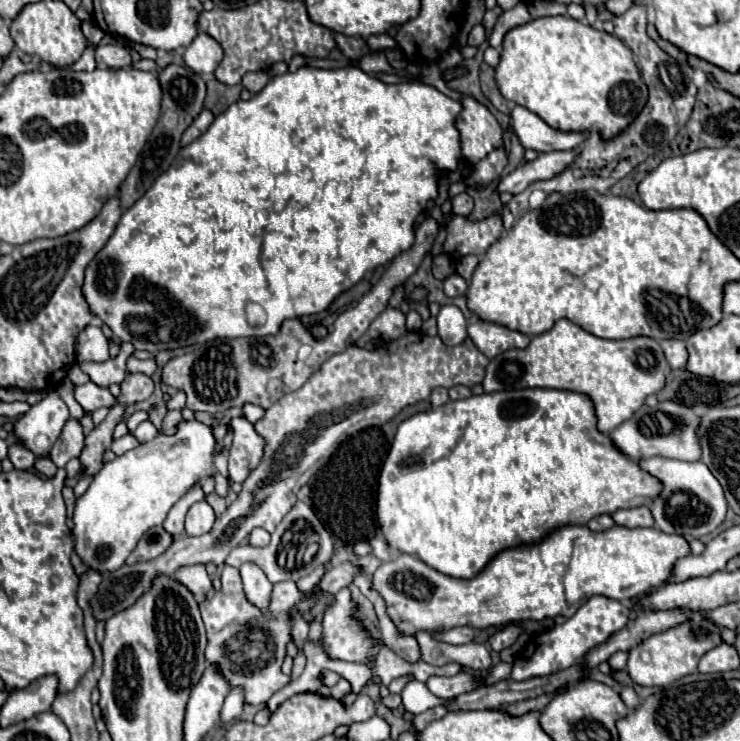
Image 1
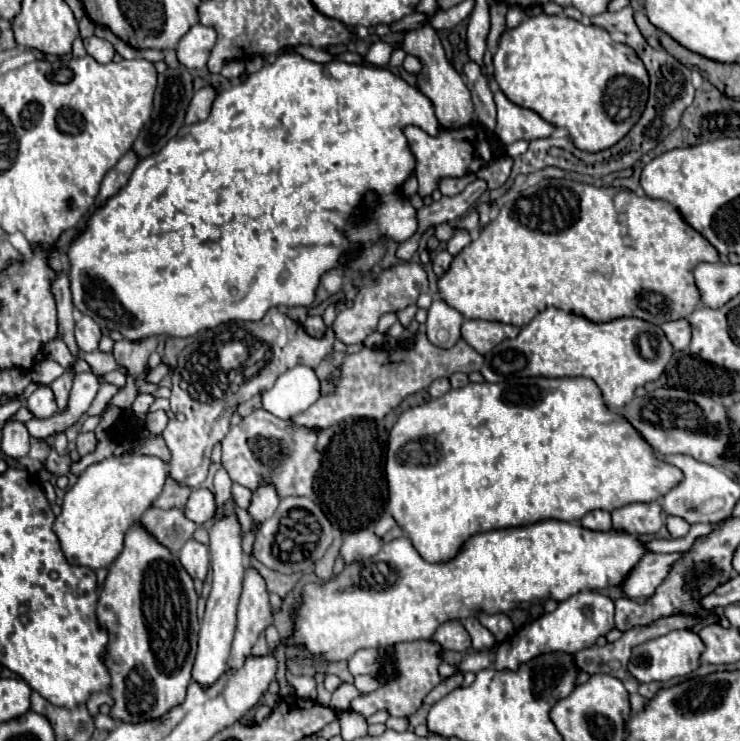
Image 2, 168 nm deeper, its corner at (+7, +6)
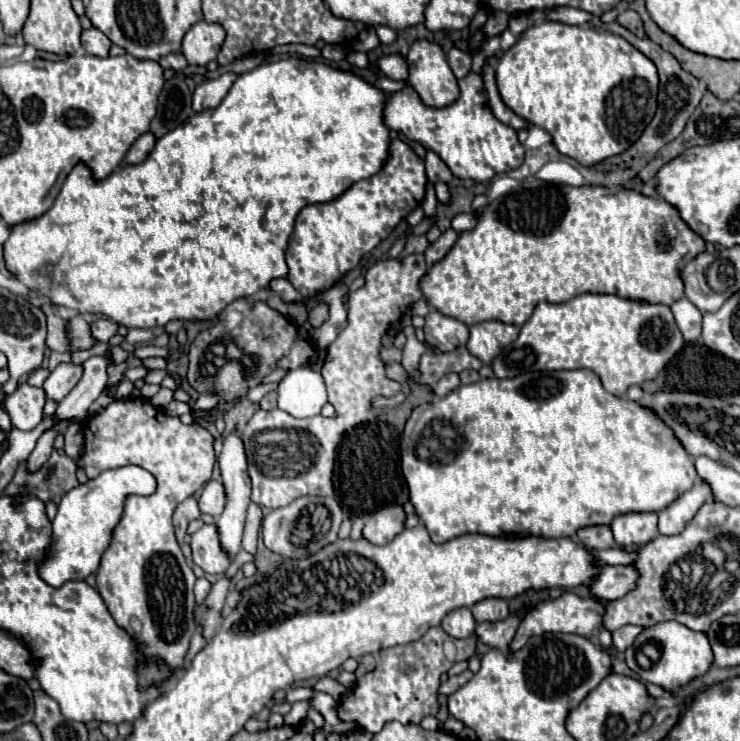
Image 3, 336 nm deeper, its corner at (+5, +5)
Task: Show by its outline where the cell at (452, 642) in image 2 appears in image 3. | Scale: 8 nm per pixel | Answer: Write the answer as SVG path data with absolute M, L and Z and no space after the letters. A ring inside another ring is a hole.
M459 607L459 609L453 609L451 613L447 613L443 617L443 623L441 627L451 635L451 637L457 637L457 639L465 639L469 635L475 633L475 619L471 615L471 609L469 607Z

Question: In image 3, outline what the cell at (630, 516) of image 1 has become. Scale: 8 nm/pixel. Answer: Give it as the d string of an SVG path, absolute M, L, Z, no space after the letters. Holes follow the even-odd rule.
M627 513L611 523L617 547L635 547L657 537L657 513Z

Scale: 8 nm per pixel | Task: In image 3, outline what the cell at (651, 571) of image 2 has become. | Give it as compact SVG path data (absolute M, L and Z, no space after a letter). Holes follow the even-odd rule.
M619 565L599 569L589 591L597 601L605 603L623 597L623 593L627 593L631 585L635 585L635 569L631 569L631 565Z

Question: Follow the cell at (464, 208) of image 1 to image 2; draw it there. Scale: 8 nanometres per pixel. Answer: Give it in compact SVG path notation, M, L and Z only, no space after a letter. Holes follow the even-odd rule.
M469 174L463 178L445 178L439 182L439 190L443 196L457 196L471 180L475 180L475 174Z

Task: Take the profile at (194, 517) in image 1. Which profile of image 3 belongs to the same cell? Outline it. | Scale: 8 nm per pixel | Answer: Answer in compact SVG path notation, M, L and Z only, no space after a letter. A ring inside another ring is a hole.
M209 481L203 487L203 493L197 497L197 501L199 501L199 509L203 513L219 517L223 513L223 509L225 509L225 503L227 503L223 483L221 481Z

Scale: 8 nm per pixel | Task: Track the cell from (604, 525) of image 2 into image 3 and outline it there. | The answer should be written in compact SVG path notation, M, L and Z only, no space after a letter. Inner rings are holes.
M597 525L597 527L583 527L577 531L577 539L583 547L587 549L609 549L609 547L615 547L615 541L613 541L613 533L611 533L611 527L607 525Z

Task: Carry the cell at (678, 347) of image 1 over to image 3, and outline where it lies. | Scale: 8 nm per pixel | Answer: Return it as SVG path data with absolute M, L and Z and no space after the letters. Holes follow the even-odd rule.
M685 297L675 301L671 305L673 313L675 313L675 321L685 337L685 341L697 341L701 335L701 311L695 309L695 305L691 305L691 301L687 301Z

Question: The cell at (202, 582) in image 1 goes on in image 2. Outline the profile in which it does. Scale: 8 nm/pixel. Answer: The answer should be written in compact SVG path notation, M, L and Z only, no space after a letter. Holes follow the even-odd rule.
M189 540L179 550L179 560L193 580L201 580L201 582L205 580L209 570L209 554L205 544L199 544L197 540Z

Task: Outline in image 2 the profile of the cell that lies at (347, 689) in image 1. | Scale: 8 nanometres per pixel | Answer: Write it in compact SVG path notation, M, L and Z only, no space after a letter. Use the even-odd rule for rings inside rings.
M427 640L423 642L403 642L395 646L393 652L393 666L395 666L395 674L387 676L381 684L379 690L371 692L371 694L363 694L355 700L351 700L351 710L359 712L363 716L371 716L377 710L387 710L391 716L411 716L423 702L423 698L439 684L439 658L437 658L439 648L435 644L429 644Z

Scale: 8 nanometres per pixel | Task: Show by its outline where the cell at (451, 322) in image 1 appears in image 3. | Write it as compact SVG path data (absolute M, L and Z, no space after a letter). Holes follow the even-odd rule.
M439 311L427 315L425 321L425 341L437 351L453 351L459 345L465 345L469 339L469 329L465 323L445 317Z

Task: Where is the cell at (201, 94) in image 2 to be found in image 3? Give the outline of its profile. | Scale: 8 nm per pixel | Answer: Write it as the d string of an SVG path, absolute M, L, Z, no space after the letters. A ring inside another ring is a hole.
M223 73L215 79L209 79L209 81L203 81L201 85L197 85L197 89L193 93L193 111L199 113L203 109L213 109L215 105L219 105L219 101L227 95L227 91L235 83L235 79L237 79L235 73Z

